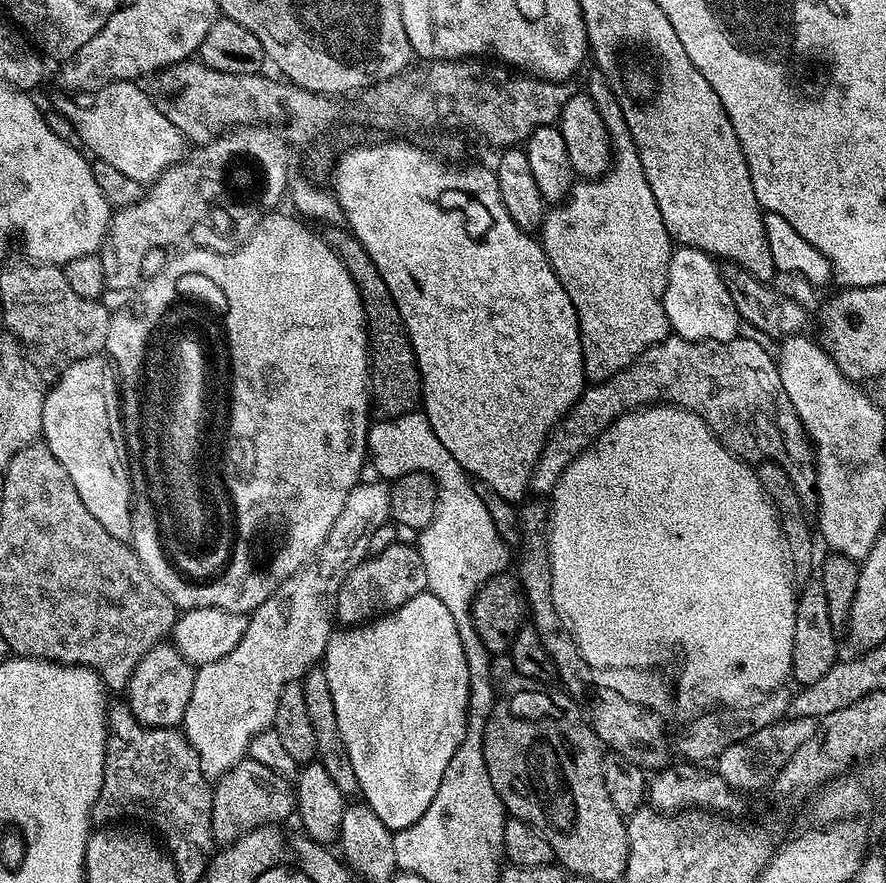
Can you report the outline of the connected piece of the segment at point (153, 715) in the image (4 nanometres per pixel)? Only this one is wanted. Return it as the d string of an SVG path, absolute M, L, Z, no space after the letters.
M161 642L138 662L126 689L126 703L134 718L146 728L176 728L183 725L186 702L194 690L196 668L171 643Z

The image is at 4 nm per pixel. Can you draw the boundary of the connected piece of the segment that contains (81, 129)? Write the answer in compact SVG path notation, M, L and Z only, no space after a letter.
M114 80L97 87L97 92L64 94L68 96L58 97L54 108L70 118L80 144L95 159L110 162L110 166L142 186L151 186L164 171L185 159L186 141L178 126L158 110L155 99L140 86L131 80Z

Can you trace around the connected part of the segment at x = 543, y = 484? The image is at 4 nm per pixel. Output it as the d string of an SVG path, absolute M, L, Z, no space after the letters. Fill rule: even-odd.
M669 335L668 339L658 342L654 346L650 346L645 352L638 357L634 363L626 370L622 370L618 374L614 374L605 380L598 380L589 383L585 387L584 392L574 402L574 406L569 412L564 415L559 422L552 428L551 434L548 436L548 441L542 446L542 454L538 458L538 462L532 471L532 482L530 485L531 491L537 492L538 495L547 497L558 486L560 475L570 466L570 462L577 460L591 446L598 437L616 421L619 416L626 415L633 408L647 408L649 404L676 404L679 408L685 408L691 412L697 412L706 422L706 426L710 426L710 430L717 438L719 438L725 446L730 449L733 454L739 456L742 460L749 462L763 462L772 460L778 466L782 466L782 470L786 470L786 474L790 474L790 482L794 482L794 486L798 490L798 494L805 498L812 498L816 495L816 461L812 451L812 441L809 440L807 432L805 432L802 422L798 418L798 414L794 410L794 406L790 406L790 398L786 398L786 390L782 390L782 378L777 361L774 359L773 353L767 352L763 343L756 340L743 340L737 338L735 340L727 340L724 344L719 344L713 340L683 340L678 335Z

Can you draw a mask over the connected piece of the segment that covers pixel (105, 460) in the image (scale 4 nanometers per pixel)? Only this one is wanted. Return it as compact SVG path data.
M103 355L82 358L61 372L49 388L52 389L47 389L42 406L43 443L62 462L66 474L70 474L70 482L74 482L74 490L78 490L78 498L82 498L86 510L114 538L131 541L122 456L112 429L112 421L116 419L113 393L118 389L113 365Z

